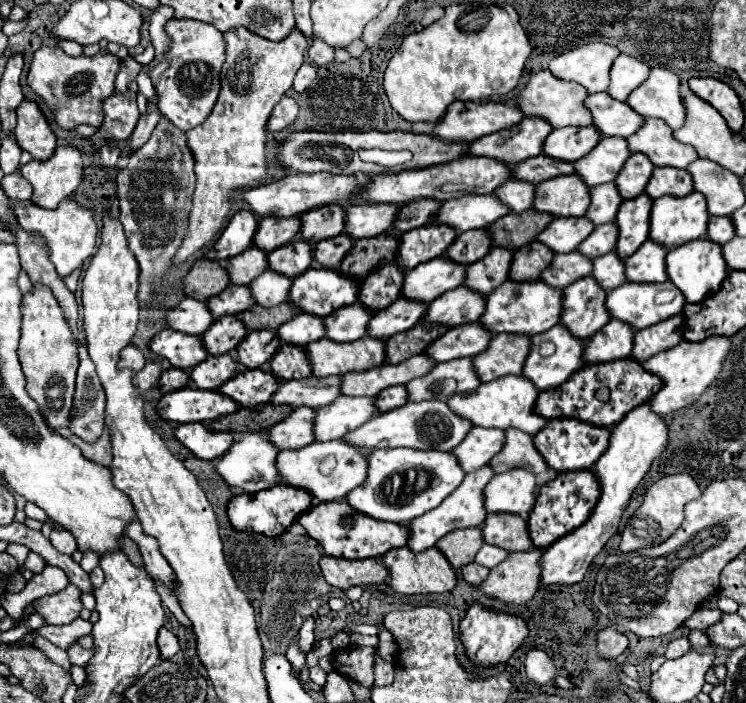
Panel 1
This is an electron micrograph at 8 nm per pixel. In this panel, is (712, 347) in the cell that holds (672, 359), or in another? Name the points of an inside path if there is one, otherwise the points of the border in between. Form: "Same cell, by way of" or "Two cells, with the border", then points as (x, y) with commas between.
Same cell, by way of (692, 355)

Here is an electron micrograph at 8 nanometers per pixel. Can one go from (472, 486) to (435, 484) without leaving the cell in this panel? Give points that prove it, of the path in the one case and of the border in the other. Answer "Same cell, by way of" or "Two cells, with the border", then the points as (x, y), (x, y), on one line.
Two cells, with the border (416, 519), (419, 519), (419, 516), (426, 515), (433, 508), (439, 507), (439, 504), (442, 504), (443, 500), (446, 500), (463, 483), (466, 473)

